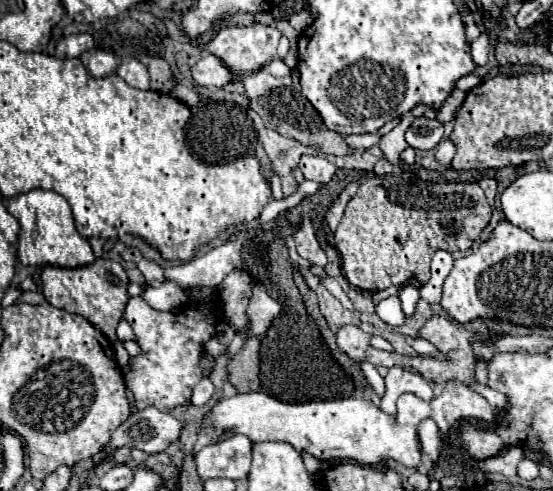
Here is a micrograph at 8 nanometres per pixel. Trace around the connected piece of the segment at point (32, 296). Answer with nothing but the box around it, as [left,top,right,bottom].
[16,291,46,305]

